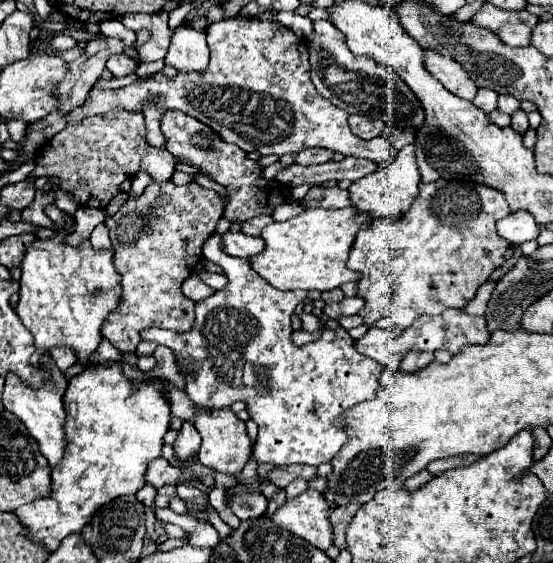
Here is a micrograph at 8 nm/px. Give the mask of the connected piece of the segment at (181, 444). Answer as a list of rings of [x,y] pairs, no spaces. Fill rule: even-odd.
[[[190,421],[182,425],[180,435],[178,435],[178,439],[174,441],[174,449],[176,449],[176,453],[178,453],[186,463],[190,461],[190,455],[200,449],[200,433],[190,425]]]

